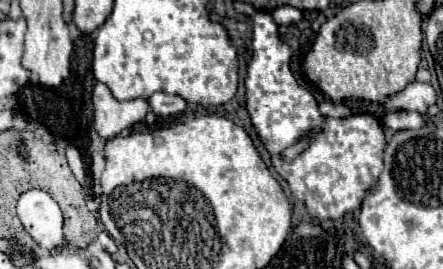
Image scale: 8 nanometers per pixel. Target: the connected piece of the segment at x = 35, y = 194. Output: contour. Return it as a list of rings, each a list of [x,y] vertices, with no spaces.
[[[29,190],[19,196],[17,216],[29,236],[43,248],[49,250],[69,250],[79,252],[75,248],[67,248],[63,244],[63,216],[59,204],[43,190]]]

